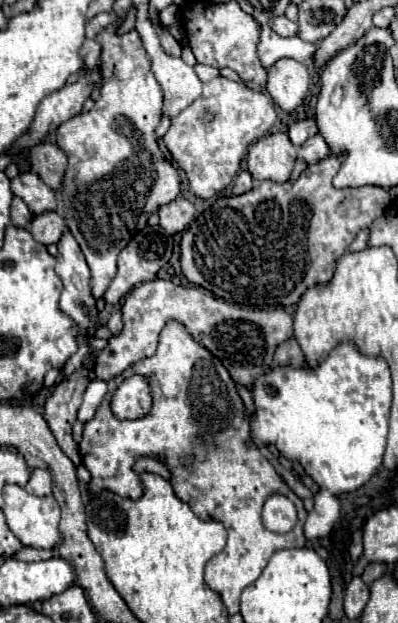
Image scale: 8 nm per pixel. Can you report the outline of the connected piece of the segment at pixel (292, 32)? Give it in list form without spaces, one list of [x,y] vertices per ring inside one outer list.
[[[279,16],[277,20],[273,20],[271,28],[273,28],[279,36],[285,36],[285,38],[297,36],[297,32],[299,32],[299,24],[297,24],[297,22],[291,22],[291,20],[285,18],[285,16]]]

